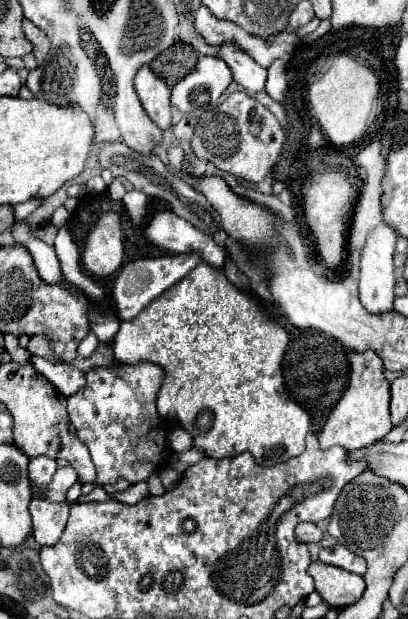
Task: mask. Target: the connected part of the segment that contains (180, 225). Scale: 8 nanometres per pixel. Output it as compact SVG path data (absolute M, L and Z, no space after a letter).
M159 211L149 217L143 227L143 233L149 243L169 253L201 253L203 261L223 269L223 261L227 251L217 247L209 235L203 235L197 227L177 217L171 211Z

